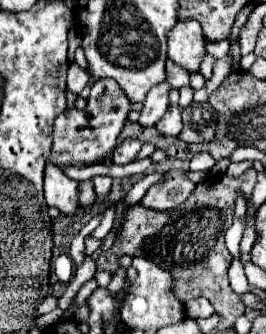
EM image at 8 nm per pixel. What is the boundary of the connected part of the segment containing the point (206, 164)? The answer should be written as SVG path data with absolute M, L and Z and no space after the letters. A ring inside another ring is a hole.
M198 153L190 159L190 171L210 171L214 167L214 159L206 153Z

